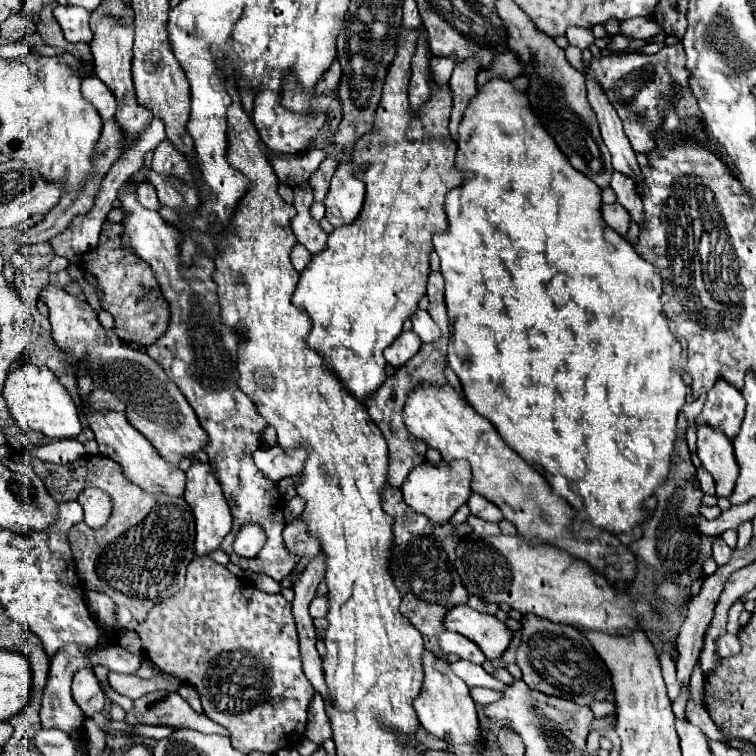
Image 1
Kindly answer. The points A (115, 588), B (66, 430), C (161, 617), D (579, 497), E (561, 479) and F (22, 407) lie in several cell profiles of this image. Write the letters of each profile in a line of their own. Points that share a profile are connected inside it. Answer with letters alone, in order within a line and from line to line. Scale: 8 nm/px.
A
B F
C
D E

